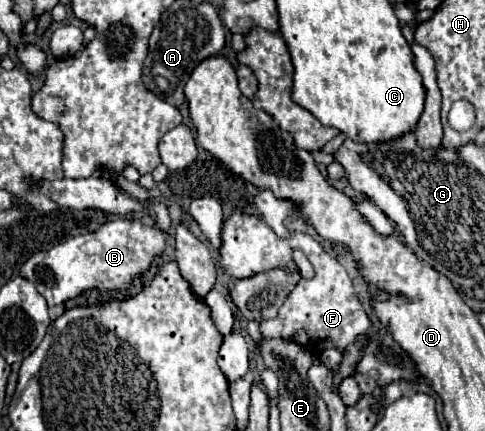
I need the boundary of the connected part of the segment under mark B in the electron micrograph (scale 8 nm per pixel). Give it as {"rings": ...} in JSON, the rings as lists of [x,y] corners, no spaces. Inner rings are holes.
{"rings":[[[116,218],[106,222],[96,232],[74,236],[62,244],[52,246],[48,252],[32,254],[24,262],[20,274],[36,284],[48,306],[56,306],[94,288],[100,292],[128,290],[132,282],[140,278],[152,266],[152,262],[164,254],[164,250],[166,238],[162,230],[146,226],[140,220]]]}

